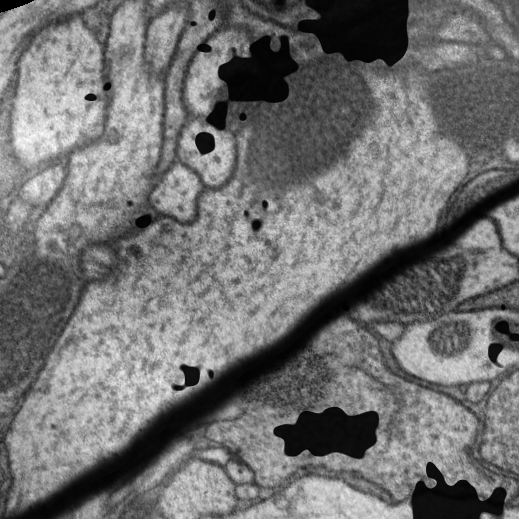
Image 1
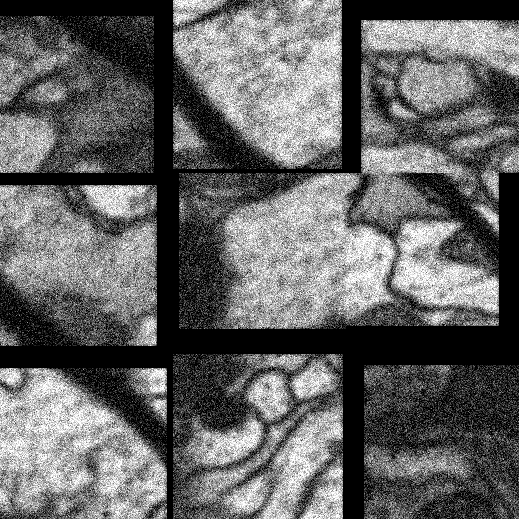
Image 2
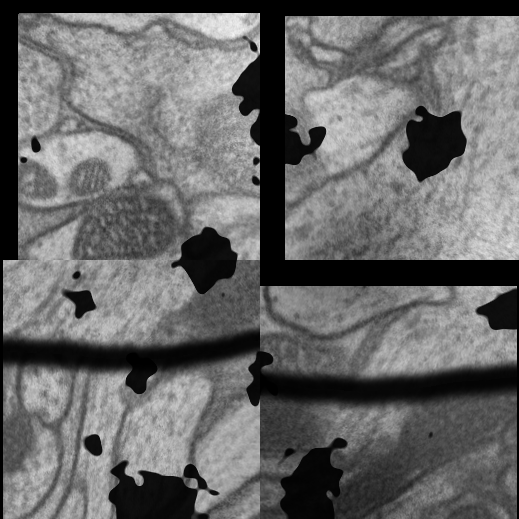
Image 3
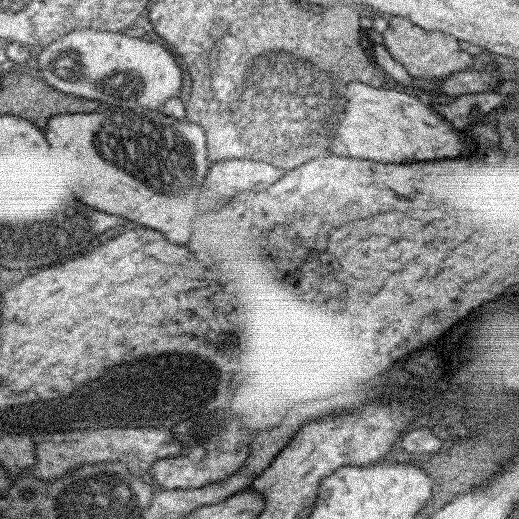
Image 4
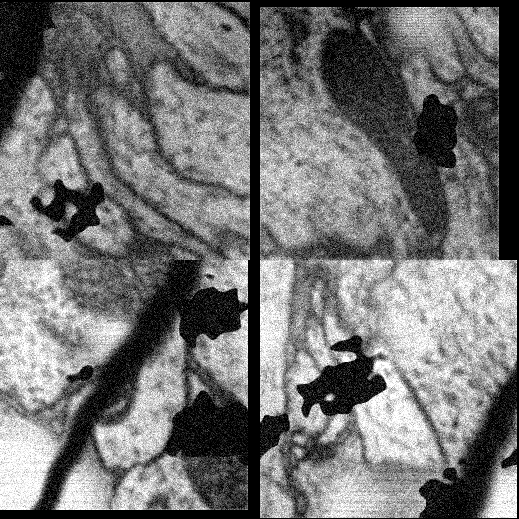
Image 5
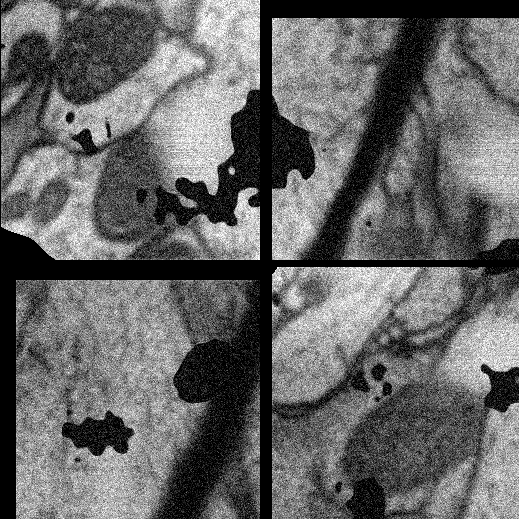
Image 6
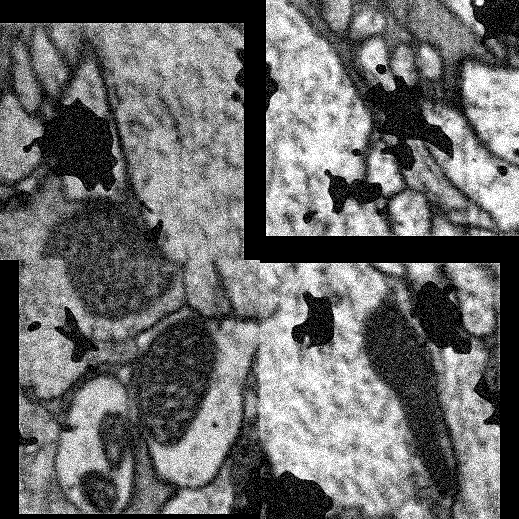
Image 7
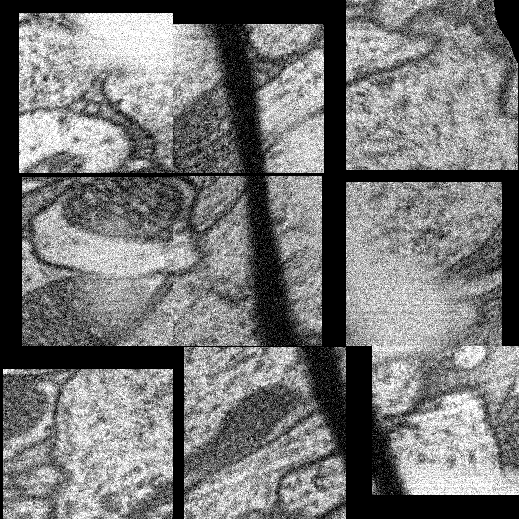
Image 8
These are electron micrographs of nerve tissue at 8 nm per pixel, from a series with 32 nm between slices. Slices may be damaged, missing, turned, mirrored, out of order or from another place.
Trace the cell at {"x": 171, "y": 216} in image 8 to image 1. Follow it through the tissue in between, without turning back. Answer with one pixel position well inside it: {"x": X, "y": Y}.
{"x": 465, "y": 251}

